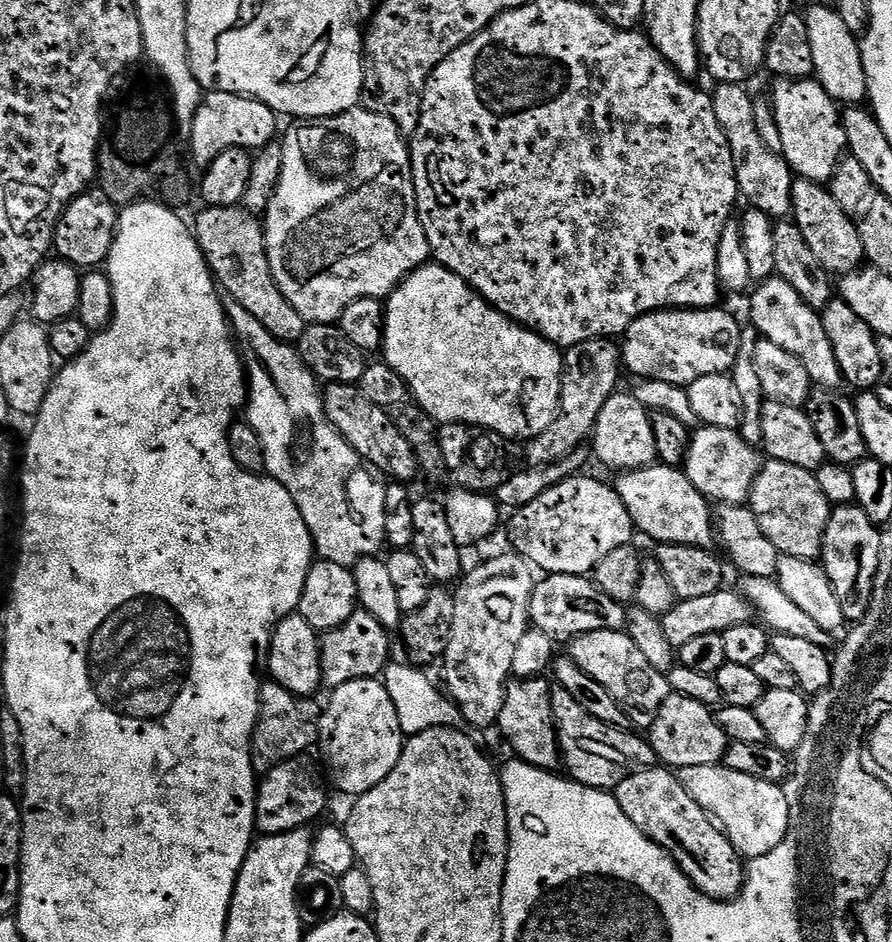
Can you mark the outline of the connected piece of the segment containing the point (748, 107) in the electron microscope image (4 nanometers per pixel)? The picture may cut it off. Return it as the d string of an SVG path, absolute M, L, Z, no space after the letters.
M720 84L717 89L717 92L711 93L714 115L717 116L718 126L722 126L732 151L740 196L752 200L751 207L769 218L791 217L794 179L792 167L785 162L779 151L772 149L771 152L768 149L768 144L760 133L756 108L752 105L752 96L747 92L747 87L744 84Z

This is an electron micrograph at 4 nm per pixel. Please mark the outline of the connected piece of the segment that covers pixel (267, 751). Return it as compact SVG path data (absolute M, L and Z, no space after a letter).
M261 683L260 716L256 720L256 729L252 735L252 768L257 774L274 771L279 764L302 755L314 744L317 725L304 713L300 704L303 704L301 697L287 692L281 684Z

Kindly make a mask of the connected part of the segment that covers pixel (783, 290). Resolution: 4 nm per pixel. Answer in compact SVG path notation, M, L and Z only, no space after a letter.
M769 278L755 285L756 292L751 293L753 302L753 314L751 327L760 331L763 339L769 340L774 346L780 346L786 350L786 354L794 354L802 366L806 366L808 377L813 385L836 390L841 387L842 377L840 369L836 365L836 355L833 354L821 313L816 312L794 291L790 282L779 278Z

